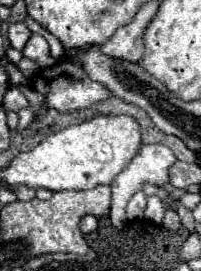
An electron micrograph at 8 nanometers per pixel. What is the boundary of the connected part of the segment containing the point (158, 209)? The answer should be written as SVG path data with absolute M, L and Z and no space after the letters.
M149 196L149 200L147 200L147 208L145 208L145 218L151 220L153 224L161 224L161 220L163 220L163 212L165 212L165 208L163 208L159 196Z

